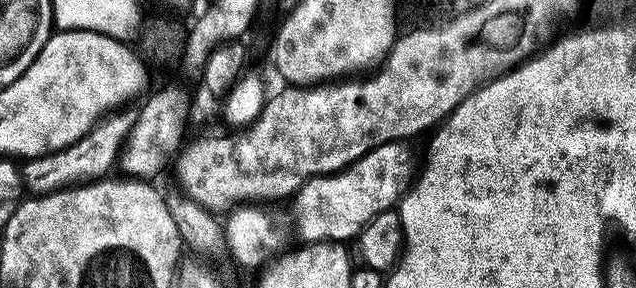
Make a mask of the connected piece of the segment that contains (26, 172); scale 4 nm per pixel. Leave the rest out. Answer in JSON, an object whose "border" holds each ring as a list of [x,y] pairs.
{"border":[[[124,113],[113,114],[111,117],[105,118],[103,121],[97,123],[87,135],[81,137],[74,145],[63,147],[60,151],[51,151],[49,155],[42,155],[39,159],[27,160],[27,162],[19,168],[23,190],[27,192],[29,196],[37,197],[39,195],[52,195],[56,191],[66,191],[69,187],[103,180],[105,176],[107,176],[104,174],[106,174],[111,167],[115,168],[117,166],[124,140],[127,139],[130,130],[130,119],[120,114]]]}

